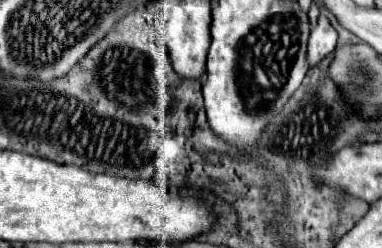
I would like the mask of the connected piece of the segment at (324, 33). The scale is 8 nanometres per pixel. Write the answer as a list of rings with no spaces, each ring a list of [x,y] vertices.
[[[320,16],[318,24],[310,32],[310,40],[308,40],[308,52],[306,52],[308,68],[314,68],[328,54],[332,54],[336,48],[336,40],[338,40],[338,34],[336,34],[334,26],[328,22],[326,16]]]

